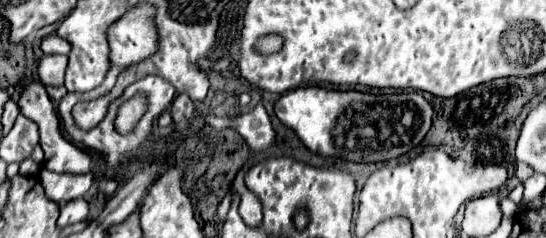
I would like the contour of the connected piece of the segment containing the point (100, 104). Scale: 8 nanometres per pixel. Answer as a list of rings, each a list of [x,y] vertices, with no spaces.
[[[113,88],[113,90],[111,90],[107,96],[103,96],[103,98],[97,98],[97,100],[91,100],[91,102],[81,102],[81,104],[77,104],[77,106],[73,108],[75,122],[77,122],[81,128],[85,128],[85,130],[97,126],[97,124],[103,120],[109,102],[115,100],[115,98],[119,98],[121,94],[123,94],[123,92],[119,92],[119,90]]]

